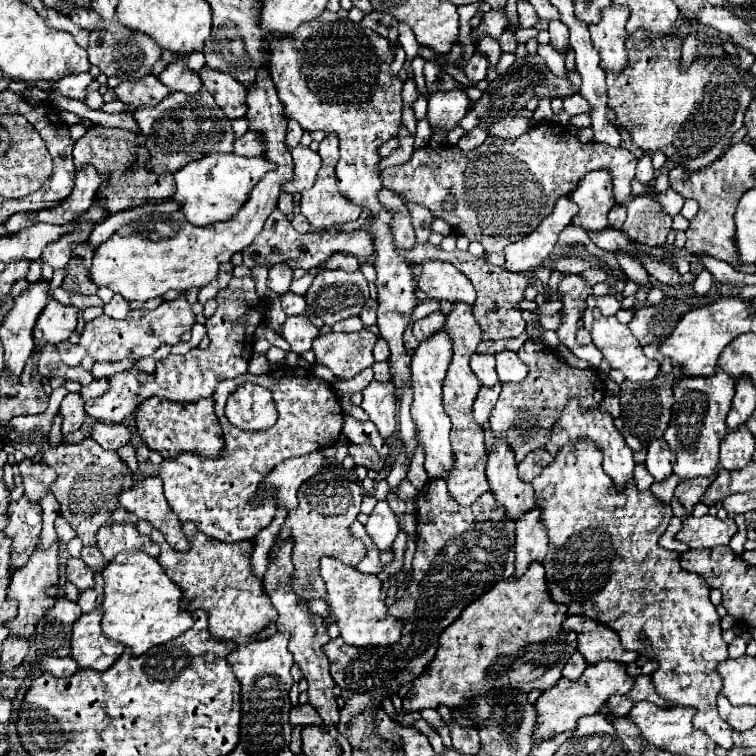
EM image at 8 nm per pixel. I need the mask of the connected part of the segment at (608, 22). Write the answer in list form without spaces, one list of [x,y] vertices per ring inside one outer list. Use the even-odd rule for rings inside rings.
[[[611,5],[603,9],[603,17],[597,25],[589,25],[591,41],[601,57],[599,65],[603,71],[619,73],[627,65],[625,23],[627,23],[627,9]]]

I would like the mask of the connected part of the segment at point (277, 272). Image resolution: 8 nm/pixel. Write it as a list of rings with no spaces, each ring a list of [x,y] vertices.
[[[273,265],[269,269],[269,279],[267,285],[269,289],[273,289],[275,293],[285,293],[289,291],[289,283],[291,283],[291,267],[289,265]]]

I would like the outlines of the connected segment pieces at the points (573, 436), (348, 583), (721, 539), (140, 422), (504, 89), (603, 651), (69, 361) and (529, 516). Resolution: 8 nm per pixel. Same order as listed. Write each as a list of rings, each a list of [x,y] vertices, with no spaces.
[[[575,399],[569,401],[569,405],[567,405],[565,411],[563,411],[563,415],[561,415],[559,421],[555,423],[555,429],[553,429],[553,433],[551,433],[551,441],[545,445],[545,449],[547,449],[551,455],[557,455],[559,449],[561,449],[567,441],[577,441],[577,439],[583,439],[583,437],[587,437],[587,439],[591,439],[591,441],[597,443],[597,447],[599,447],[601,453],[603,453],[603,469],[605,469],[605,473],[613,479],[617,491],[623,493],[627,481],[633,479],[633,467],[635,467],[635,463],[633,463],[633,451],[627,447],[625,439],[621,437],[621,433],[619,433],[617,427],[613,425],[613,417],[611,417],[609,413],[603,413],[603,411],[599,411],[599,409],[583,411],[583,409],[579,407],[579,401],[575,401]]]
[[[333,557],[321,559],[321,577],[327,587],[329,615],[335,619],[341,637],[347,645],[353,647],[371,647],[371,645],[395,645],[401,639],[403,623],[397,617],[387,613],[387,605],[381,601],[381,581],[377,575],[359,573],[355,567],[343,565]]]
[[[711,515],[689,517],[683,521],[677,541],[689,545],[689,549],[711,549],[717,545],[729,545],[737,525],[733,519],[719,519]]]
[[[151,397],[143,401],[137,409],[137,431],[149,449],[159,451],[163,459],[177,457],[181,453],[195,453],[199,457],[217,459],[223,451],[225,439],[223,429],[213,411],[213,399],[203,399],[197,403],[175,403],[175,401],[159,401]]]
[[[527,55],[521,63],[511,65],[507,73],[499,75],[495,81],[489,83],[489,87],[483,91],[481,99],[475,101],[473,107],[467,111],[467,115],[463,117],[459,127],[463,127],[465,131],[471,131],[475,127],[489,129],[493,123],[497,123],[497,121],[501,121],[505,117],[515,117],[531,97],[567,97],[571,93],[577,93],[577,89],[571,87],[567,77],[557,79],[547,69],[545,59],[541,55]]]
[[[567,617],[563,621],[565,631],[575,631],[579,637],[579,653],[587,659],[589,665],[595,665],[599,661],[617,661],[617,663],[631,663],[637,659],[637,653],[625,651],[619,643],[619,635],[615,631],[607,629],[603,623],[587,619],[587,617]]]
[[[179,297],[175,301],[165,301],[153,311],[129,311],[125,319],[117,321],[107,315],[101,315],[97,321],[91,321],[85,325],[81,333],[81,341],[77,345],[71,345],[69,341],[59,343],[57,351],[61,353],[61,361],[69,367],[77,367],[87,355],[91,355],[95,361],[123,361],[127,357],[139,359],[153,355],[161,345],[175,345],[181,341],[181,335],[189,331],[195,323],[195,315],[191,311],[191,305],[185,297]]]
[[[531,509],[515,521],[515,577],[521,577],[533,561],[547,555],[547,533],[539,525],[539,509]]]

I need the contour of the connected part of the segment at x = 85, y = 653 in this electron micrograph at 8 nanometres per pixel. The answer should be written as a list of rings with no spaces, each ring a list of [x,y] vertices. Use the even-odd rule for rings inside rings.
[[[99,609],[81,615],[75,621],[71,635],[71,657],[77,661],[77,665],[81,669],[95,671],[109,669],[115,663],[115,659],[123,653],[125,645],[111,641],[111,653],[107,647],[109,641],[99,629]]]

